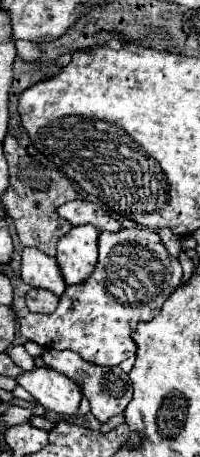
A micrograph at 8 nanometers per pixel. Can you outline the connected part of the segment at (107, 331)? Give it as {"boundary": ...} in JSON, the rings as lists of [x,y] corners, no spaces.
{"boundary":[[[121,229],[117,233],[101,233],[98,260],[87,283],[67,287],[59,299],[59,307],[51,315],[25,315],[19,319],[19,331],[27,341],[51,349],[71,349],[85,361],[113,367],[135,355],[131,333],[143,319],[153,319],[165,299],[181,283],[183,271],[177,259],[171,259],[157,233],[149,229]]]}

